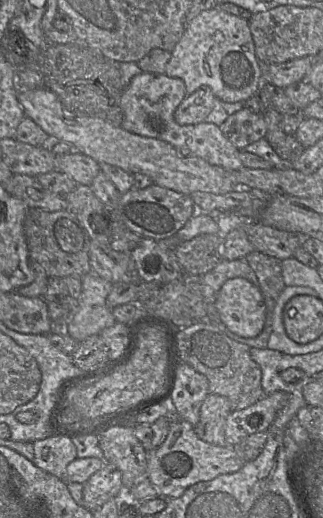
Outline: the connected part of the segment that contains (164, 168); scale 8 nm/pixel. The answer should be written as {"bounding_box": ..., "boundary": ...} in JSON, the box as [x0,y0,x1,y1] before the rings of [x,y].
{"bounding_box":[18,87,236,196],"boundary":[[[45,87],[35,90],[19,89],[18,100],[25,117],[32,119],[49,135],[50,144],[53,140],[72,144],[80,153],[97,163],[119,167],[130,174],[144,174],[152,179],[153,184],[187,196],[197,191],[225,194],[235,190],[236,185],[222,168],[199,157],[181,156],[171,144],[128,132],[121,126],[114,126],[105,117],[70,115],[56,94]]]}

